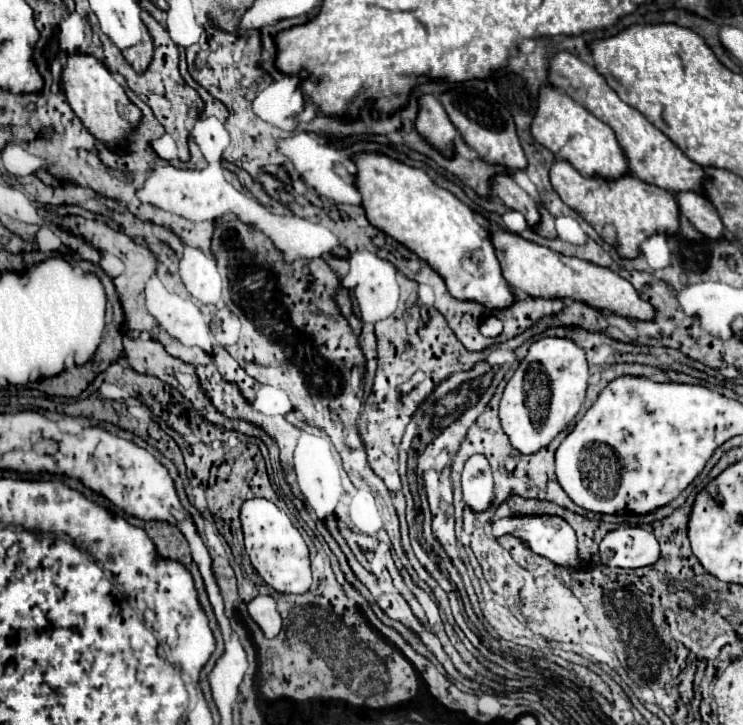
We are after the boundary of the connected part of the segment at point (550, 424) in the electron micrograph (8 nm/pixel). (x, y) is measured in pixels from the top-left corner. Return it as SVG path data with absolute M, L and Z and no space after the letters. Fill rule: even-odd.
M546 336L542 340L536 340L530 344L528 354L522 358L518 370L508 380L502 400L500 400L500 422L504 432L508 434L512 446L520 450L522 454L538 452L538 448L544 448L550 444L550 440L560 434L578 414L582 408L584 396L588 386L588 362L586 352L582 346L578 346L570 338L558 338L558 336Z

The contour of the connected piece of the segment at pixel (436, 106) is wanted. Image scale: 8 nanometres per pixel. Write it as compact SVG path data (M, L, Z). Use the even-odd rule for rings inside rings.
M424 94L418 98L416 130L444 156L452 154L452 144L458 136L458 130L452 126L446 110L432 94Z

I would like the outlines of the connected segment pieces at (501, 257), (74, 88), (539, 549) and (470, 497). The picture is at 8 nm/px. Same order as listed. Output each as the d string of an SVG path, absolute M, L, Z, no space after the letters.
M492 228L490 240L496 250L502 276L506 282L516 288L522 294L528 296L562 296L572 298L578 302L584 302L596 310L606 308L622 318L638 318L638 320L650 320L654 316L654 310L646 300L638 296L634 286L618 276L616 272L598 266L594 262L576 258L576 256L564 256L560 252L554 252L546 246L540 246L536 242L524 240L518 234L512 234L504 228Z
M68 52L66 64L62 66L60 74L60 88L66 94L70 108L82 120L82 124L110 148L122 146L122 136L126 136L126 132L130 132L130 128L134 128L140 120L140 110L126 98L124 88L94 56Z
M510 514L510 516L498 518L496 522L492 522L492 532L494 532L496 538L500 538L504 534L512 534L532 554L544 556L544 558L552 560L554 564L581 570L585 569L585 564L579 559L578 552L576 552L576 532L574 532L574 528L562 516L548 516L548 514L542 514L542 516L540 514Z
M474 454L466 460L462 472L462 492L464 502L476 512L482 512L492 504L494 498L492 470L484 454Z

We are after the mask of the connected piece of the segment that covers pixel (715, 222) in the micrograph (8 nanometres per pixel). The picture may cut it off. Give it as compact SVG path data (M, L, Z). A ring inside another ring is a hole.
M678 192L676 202L680 208L680 214L686 216L704 236L710 236L710 238L724 236L724 224L716 208L710 204L706 196L698 192Z

